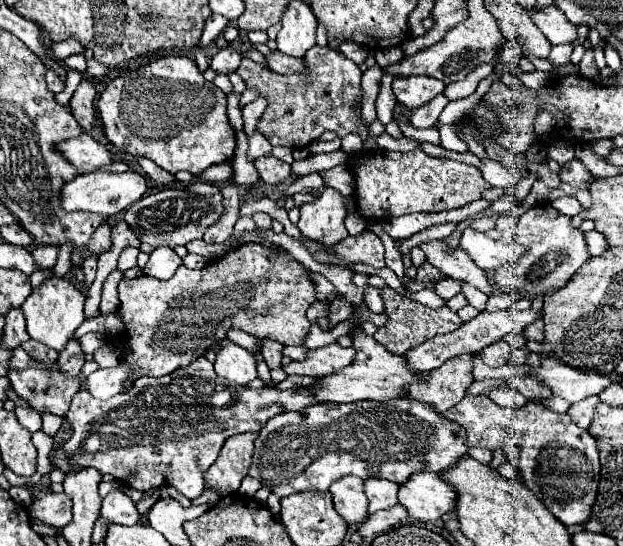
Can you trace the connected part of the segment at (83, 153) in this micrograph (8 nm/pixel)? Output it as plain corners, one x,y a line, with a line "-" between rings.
81,133
75,139
57,143
55,151
59,151
59,155
63,155
63,159
67,159
67,163
71,163
73,167
77,167
83,173
93,173
113,161
113,155
107,151
107,147
97,143
87,133

